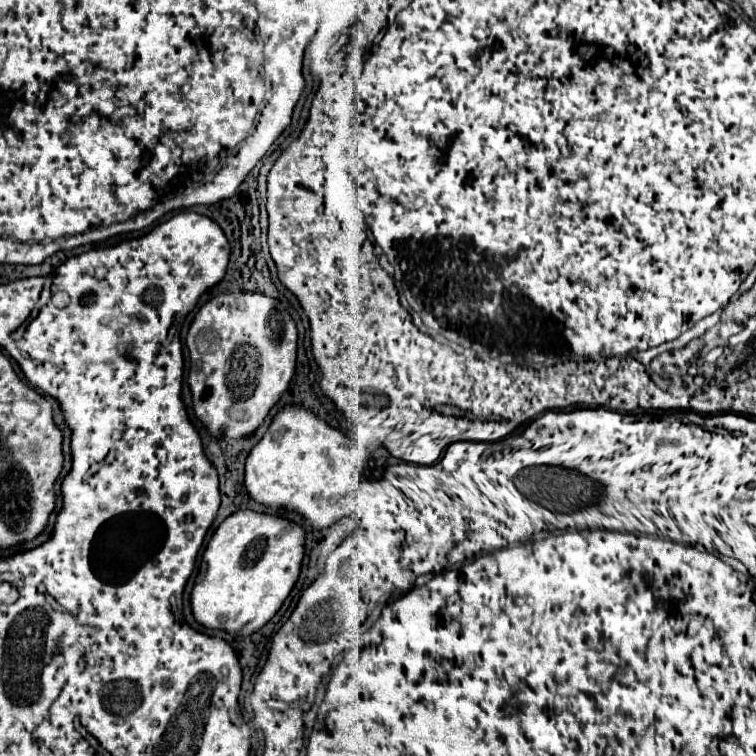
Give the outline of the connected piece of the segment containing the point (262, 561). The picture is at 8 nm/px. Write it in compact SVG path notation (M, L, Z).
M250 509L236 511L226 521L222 521L222 525L216 529L216 533L208 541L206 551L202 555L198 577L192 587L192 595L190 595L190 607L192 607L192 615L196 623L206 629L216 629L216 631L240 635L240 637L256 633L278 613L278 609L290 595L300 575L302 557L304 557L302 527L286 519L256 513Z

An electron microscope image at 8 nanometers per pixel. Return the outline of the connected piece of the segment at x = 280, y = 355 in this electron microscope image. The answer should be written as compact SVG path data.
M226 293L200 307L186 337L186 345L190 349L188 387L192 393L194 415L212 437L242 439L264 423L266 415L280 401L294 375L296 341L296 323L278 299L258 293Z

